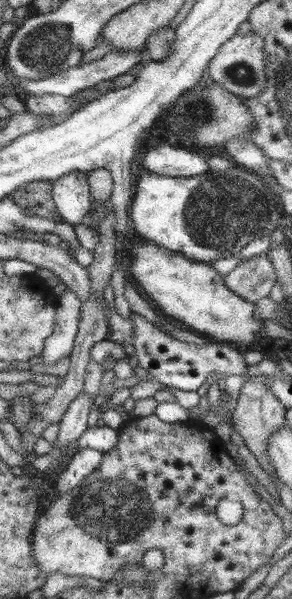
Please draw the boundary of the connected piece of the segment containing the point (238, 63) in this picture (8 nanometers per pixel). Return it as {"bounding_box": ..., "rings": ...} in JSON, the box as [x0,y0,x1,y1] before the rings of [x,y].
{"bounding_box":[205,31,267,98],"rings":[[[249,31],[245,35],[235,33],[226,41],[218,49],[218,54],[210,60],[205,77],[238,97],[249,98],[259,94],[266,83],[264,68],[267,52],[263,49],[262,37]]]}

